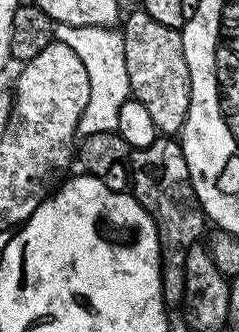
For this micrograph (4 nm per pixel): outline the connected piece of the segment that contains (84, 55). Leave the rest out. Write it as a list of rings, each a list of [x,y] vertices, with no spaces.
[[[57,23],[54,38],[77,53],[79,60],[86,67],[86,74],[90,77],[90,98],[78,122],[77,135],[83,138],[96,132],[117,131],[118,115],[127,105],[126,100],[129,101],[131,97],[121,31],[107,26],[70,26]]]

